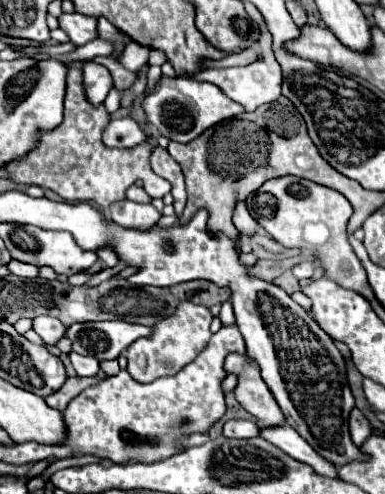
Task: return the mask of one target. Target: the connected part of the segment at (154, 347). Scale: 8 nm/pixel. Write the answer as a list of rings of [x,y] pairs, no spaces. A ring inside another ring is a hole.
[[[186,300],[186,304],[180,304],[170,318],[160,320],[154,326],[152,338],[136,340],[128,348],[128,352],[126,352],[128,368],[126,370],[130,372],[130,376],[136,382],[142,382],[142,384],[148,384],[148,382],[154,382],[156,378],[172,376],[172,374],[180,372],[186,364],[190,364],[202,352],[202,348],[206,348],[208,340],[212,338],[210,324],[212,324],[210,310],[202,308],[200,304],[190,304]]]

